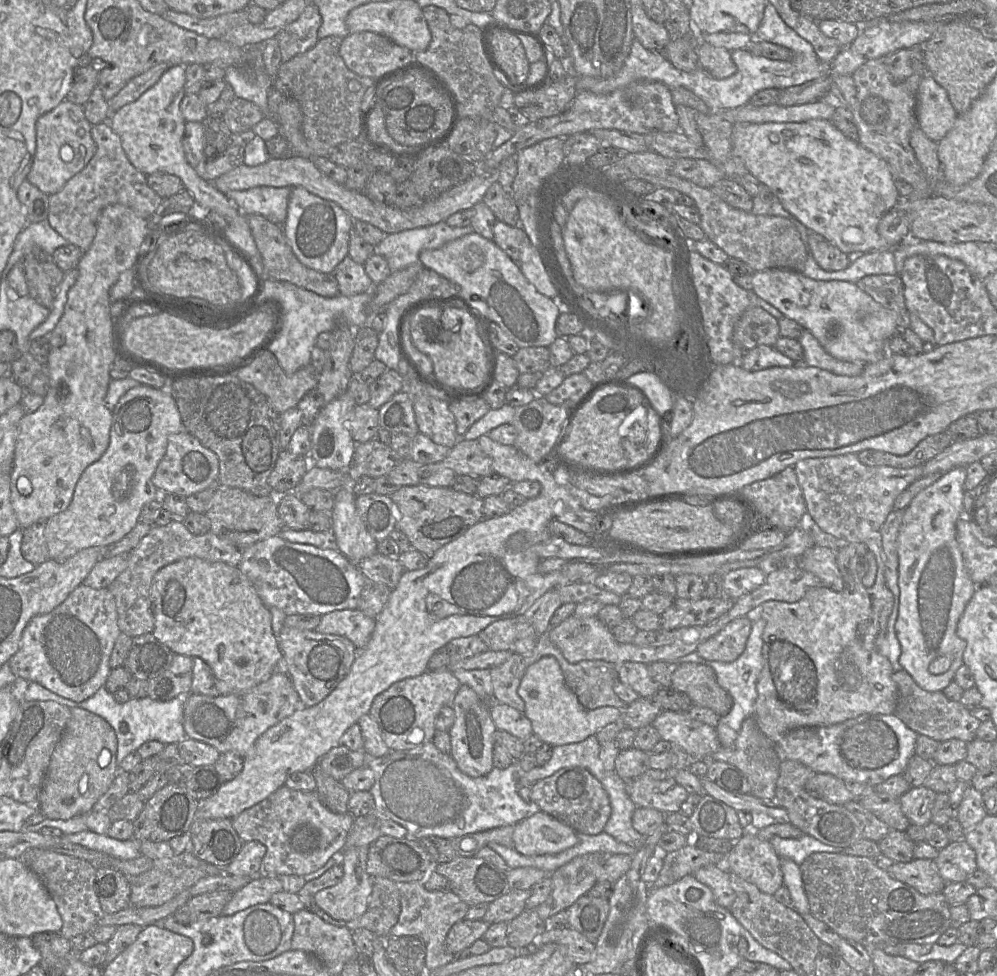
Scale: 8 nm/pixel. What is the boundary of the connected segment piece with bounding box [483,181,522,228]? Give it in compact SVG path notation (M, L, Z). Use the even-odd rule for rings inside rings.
M497 181L487 190L483 202L491 209L498 221L522 228L516 201Z

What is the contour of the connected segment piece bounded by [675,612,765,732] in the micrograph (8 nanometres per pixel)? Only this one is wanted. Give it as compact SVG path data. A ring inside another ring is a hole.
M749 612L747 615L752 621L752 628L748 637L744 652L733 662L710 661L699 656L698 652L692 652L675 662L679 666L685 662L694 662L711 667L717 678L717 683L727 691L732 699L733 706L730 712L721 717L722 722L726 723L734 731L740 731L742 723L749 717L754 716L754 706L757 699L756 684L763 668L762 657L762 634L765 628L765 620L755 612Z

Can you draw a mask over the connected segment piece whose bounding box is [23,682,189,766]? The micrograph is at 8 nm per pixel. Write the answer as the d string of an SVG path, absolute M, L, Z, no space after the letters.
M30 682L23 690L23 701L55 701L69 708L82 708L104 718L114 729L117 741L117 763L120 766L123 759L131 752L147 741L157 740L163 744L171 744L183 741L186 736L183 727L184 697L178 696L170 701L159 702L151 698L129 699L125 703L118 703L105 686L102 686L90 698L82 702L74 702L48 690L36 682Z

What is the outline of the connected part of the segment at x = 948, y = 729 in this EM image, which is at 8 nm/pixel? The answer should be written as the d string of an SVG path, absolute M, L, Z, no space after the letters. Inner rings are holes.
M904 669L893 672L892 679L898 688L894 714L908 728L918 735L925 735L938 742L959 739L968 743L976 738L976 731L981 721L975 718L960 701L949 700L942 691L923 690Z

